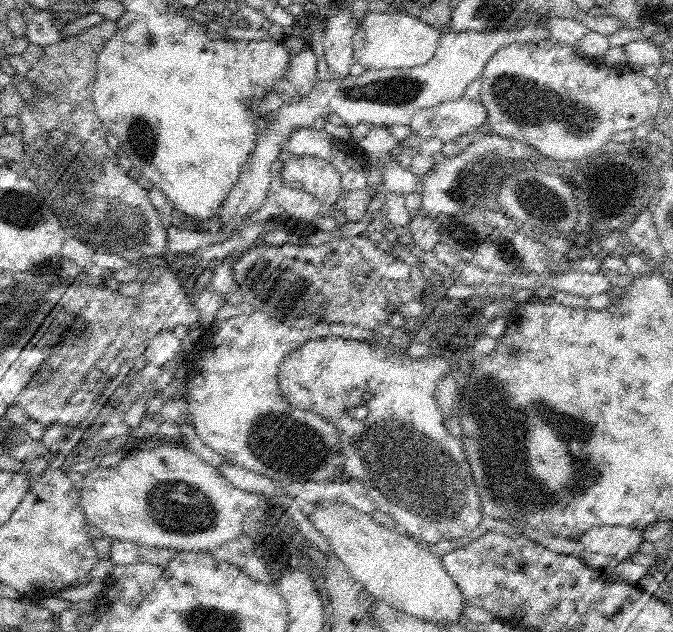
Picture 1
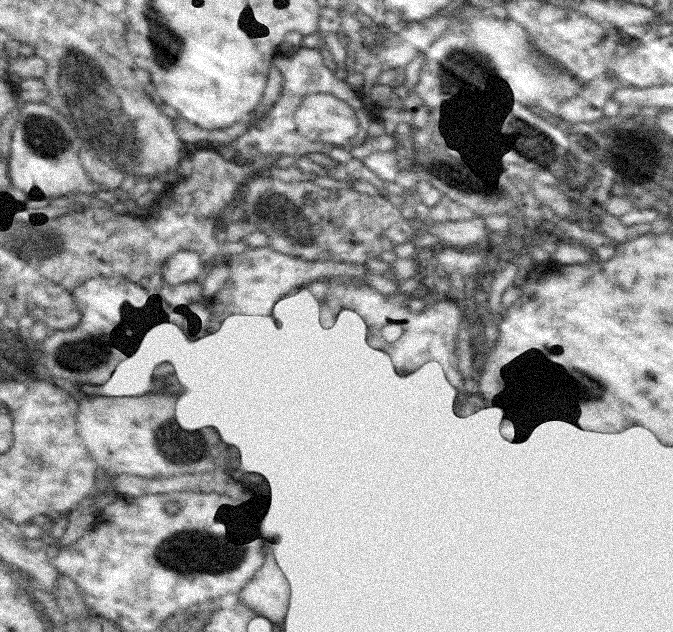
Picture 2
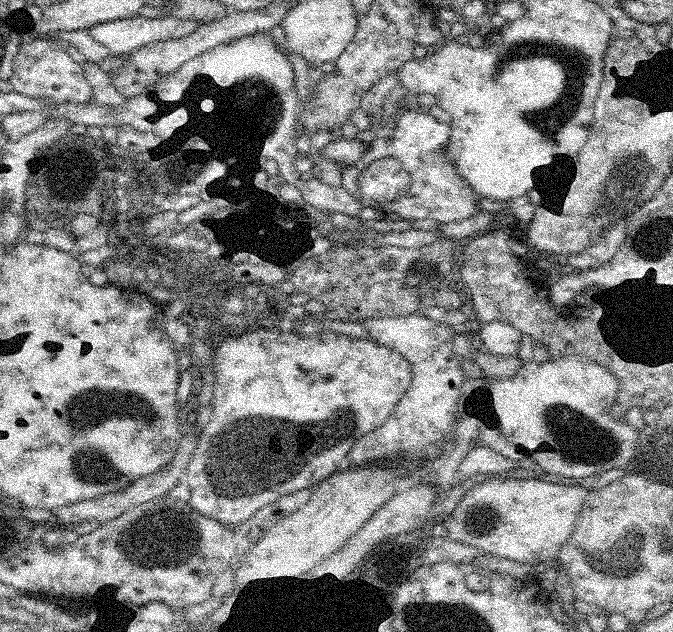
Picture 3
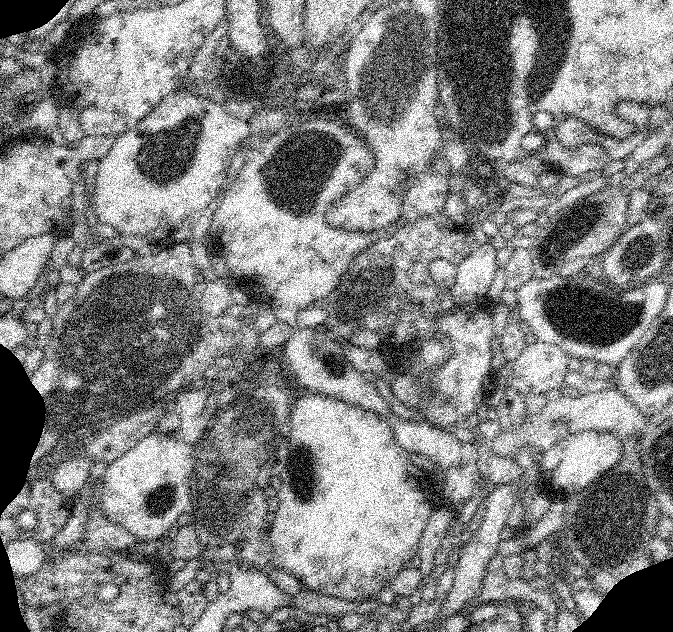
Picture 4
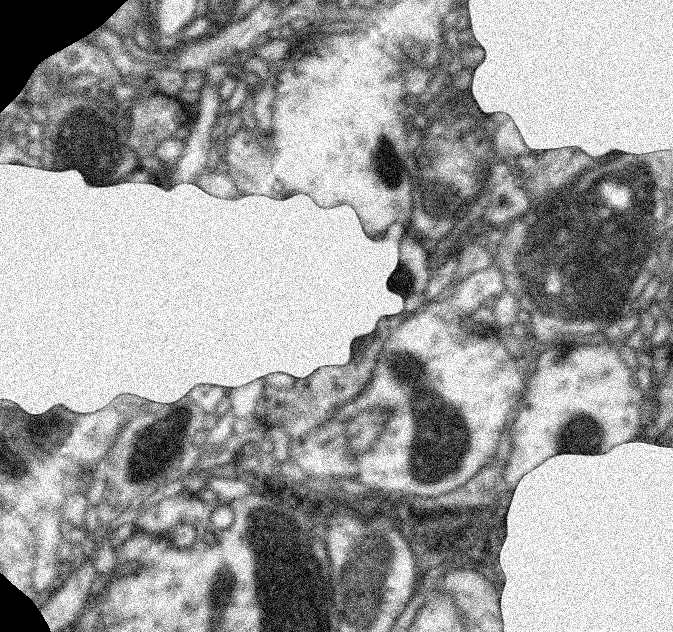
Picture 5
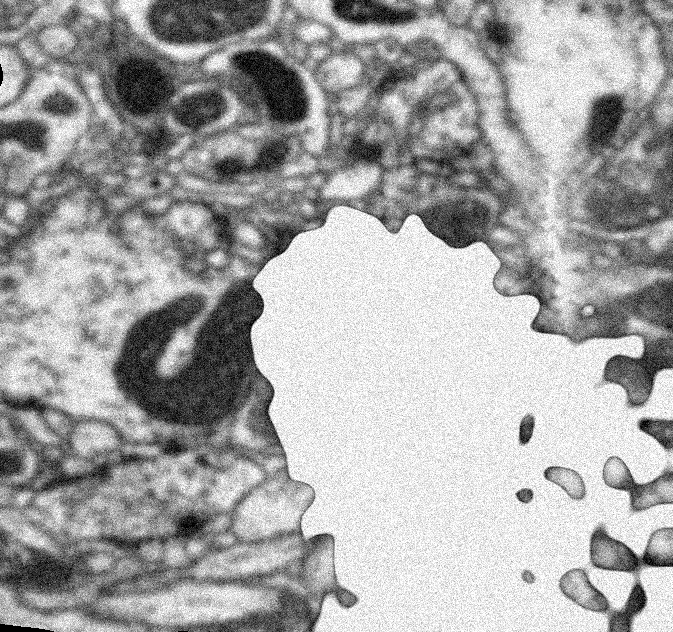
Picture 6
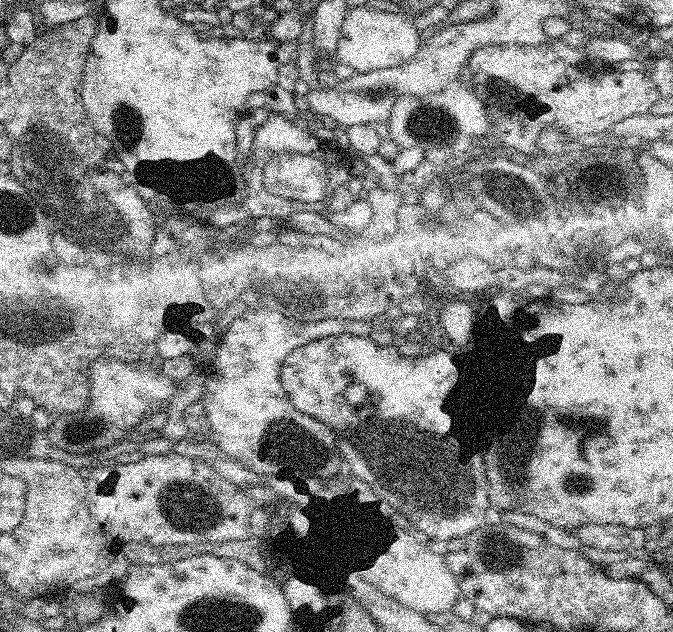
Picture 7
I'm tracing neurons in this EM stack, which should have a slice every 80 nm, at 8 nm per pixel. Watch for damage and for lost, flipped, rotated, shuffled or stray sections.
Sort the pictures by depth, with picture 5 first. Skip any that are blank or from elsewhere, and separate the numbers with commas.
5, 4, 6, 1, 7, 2, 3

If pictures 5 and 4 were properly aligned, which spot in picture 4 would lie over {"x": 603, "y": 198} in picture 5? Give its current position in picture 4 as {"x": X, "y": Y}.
{"x": 99, "y": 386}

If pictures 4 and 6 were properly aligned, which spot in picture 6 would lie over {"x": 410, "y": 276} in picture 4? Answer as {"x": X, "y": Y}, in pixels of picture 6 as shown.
{"x": 396, "y": 215}

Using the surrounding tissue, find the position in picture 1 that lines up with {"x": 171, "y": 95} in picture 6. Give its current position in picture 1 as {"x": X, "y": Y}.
{"x": 580, "y": 195}

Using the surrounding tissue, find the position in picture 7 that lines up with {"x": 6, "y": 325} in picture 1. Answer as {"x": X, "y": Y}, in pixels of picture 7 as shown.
{"x": 16, "y": 323}

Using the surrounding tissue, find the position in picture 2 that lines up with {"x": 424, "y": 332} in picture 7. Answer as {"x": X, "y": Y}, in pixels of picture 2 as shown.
{"x": 428, "y": 283}

